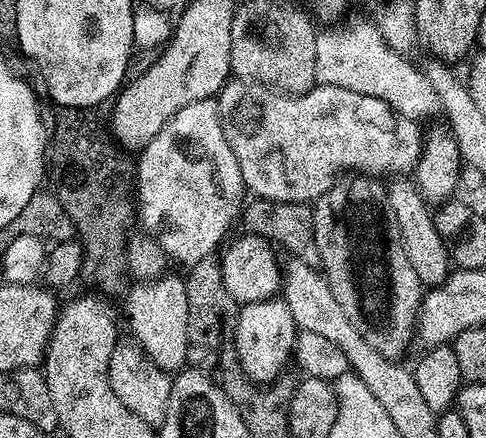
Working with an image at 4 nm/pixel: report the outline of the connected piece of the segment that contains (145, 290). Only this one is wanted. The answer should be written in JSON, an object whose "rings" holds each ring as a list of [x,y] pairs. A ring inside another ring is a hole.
{"rings":[[[165,275],[133,284],[123,298],[122,313],[128,316],[131,336],[169,375],[188,365],[188,304],[184,277]]]}

